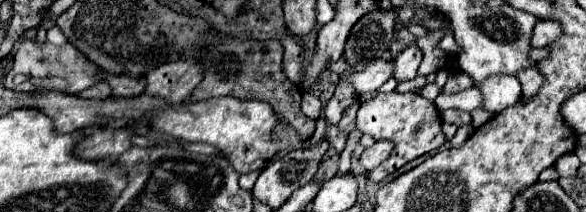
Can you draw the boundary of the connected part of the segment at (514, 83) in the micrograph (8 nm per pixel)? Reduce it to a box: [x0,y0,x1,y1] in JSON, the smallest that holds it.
[481,77,521,115]

